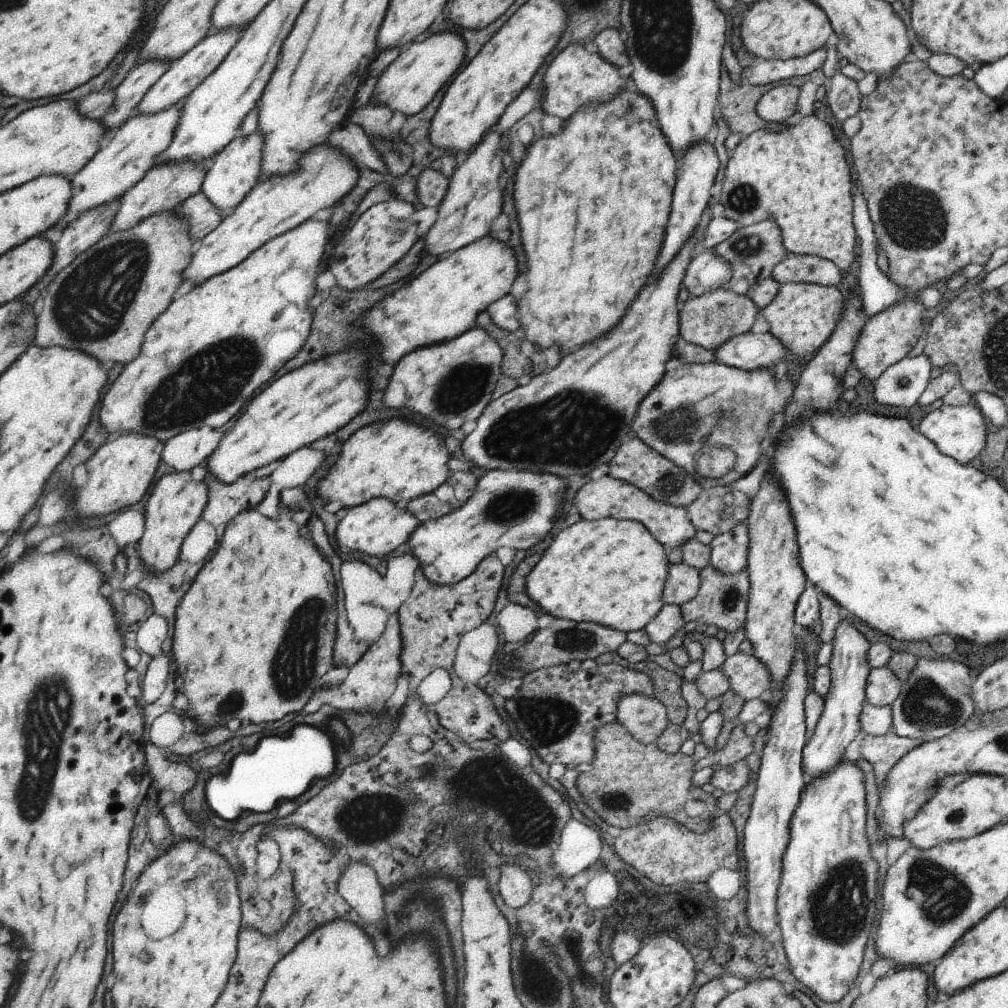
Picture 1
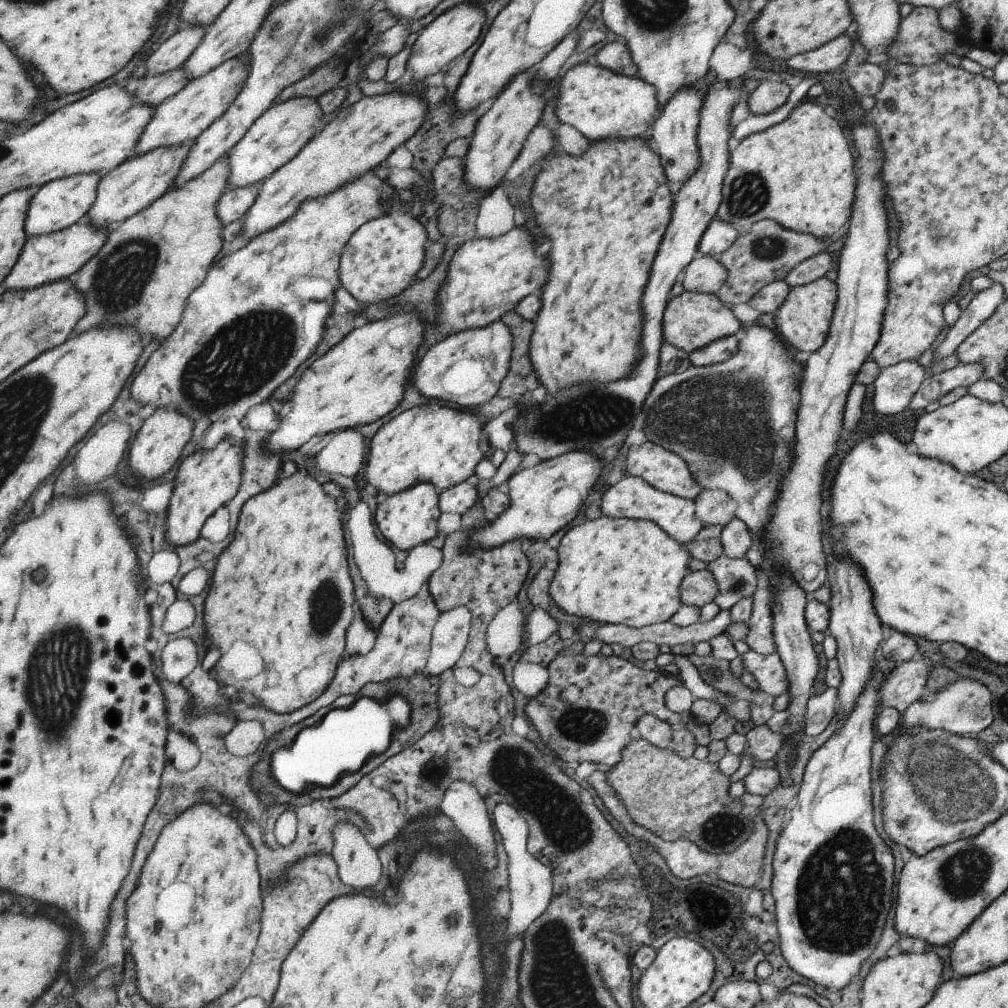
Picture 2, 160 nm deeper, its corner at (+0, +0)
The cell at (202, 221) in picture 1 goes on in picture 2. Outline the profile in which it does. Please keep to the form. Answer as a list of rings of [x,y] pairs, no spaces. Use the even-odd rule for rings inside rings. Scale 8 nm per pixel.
[[[261,184],[248,185],[239,189],[228,189],[223,197],[220,197],[217,213],[225,224],[240,221],[244,218],[251,206],[256,202]]]

